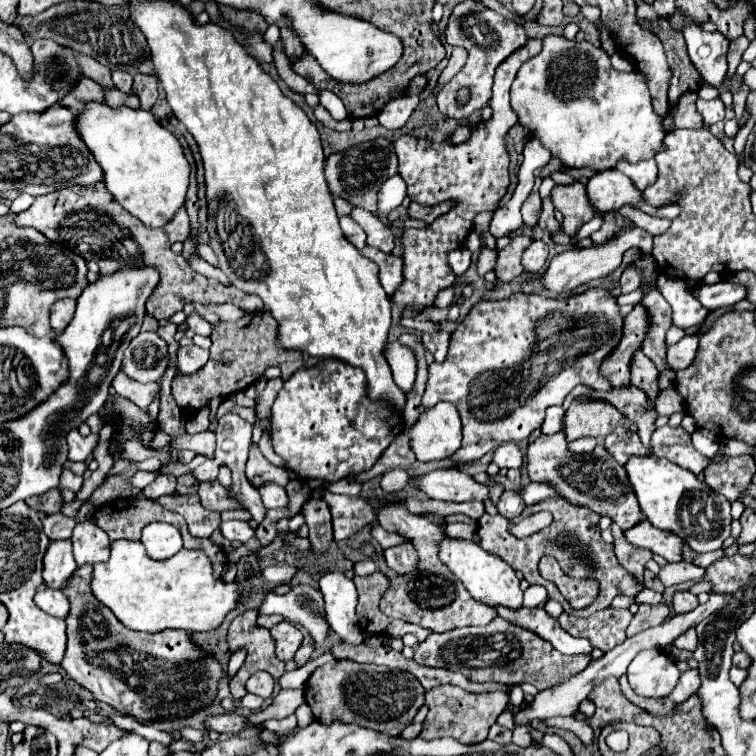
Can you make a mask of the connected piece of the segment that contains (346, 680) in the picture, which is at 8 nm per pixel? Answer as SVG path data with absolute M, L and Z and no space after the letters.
M336 660L316 668L306 682L304 696L316 720L342 720L388 736L398 736L424 704L424 688L410 672L352 660Z

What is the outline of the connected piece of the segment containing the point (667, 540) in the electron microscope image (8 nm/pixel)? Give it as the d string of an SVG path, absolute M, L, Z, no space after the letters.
M642 518L636 526L628 528L624 532L624 538L638 548L646 548L654 554L664 556L668 562L682 560L682 538L676 536L674 532L652 526L646 518Z

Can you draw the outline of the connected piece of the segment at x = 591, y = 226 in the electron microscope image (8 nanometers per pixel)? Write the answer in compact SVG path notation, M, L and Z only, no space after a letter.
M596 214L590 222L586 222L582 228L580 228L580 232L578 232L578 238L582 240L582 238L588 238L592 232L596 232L600 226L604 224L604 216L602 214Z

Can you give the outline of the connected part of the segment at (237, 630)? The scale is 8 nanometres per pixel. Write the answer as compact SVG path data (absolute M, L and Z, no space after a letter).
M246 610L238 614L230 628L228 628L228 652L234 654L236 650L246 650L246 662L238 670L238 674L232 678L232 696L240 700L246 694L246 680L258 672L266 670L274 678L280 678L284 672L284 662L280 662L274 656L274 642L266 628L262 628L258 622L256 610Z

